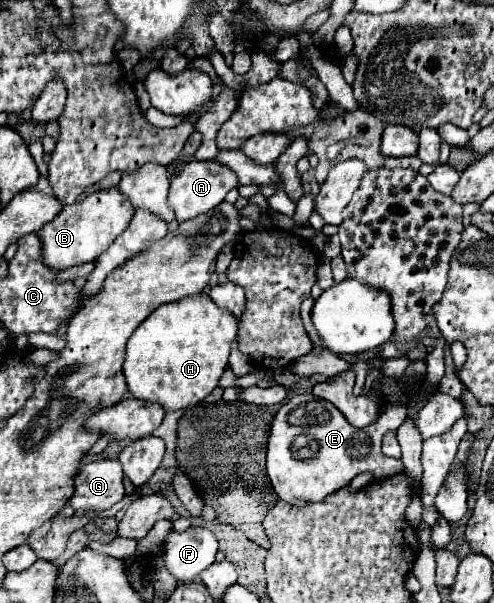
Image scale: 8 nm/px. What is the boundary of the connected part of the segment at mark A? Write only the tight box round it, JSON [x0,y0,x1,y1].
[168,161,240,223]

